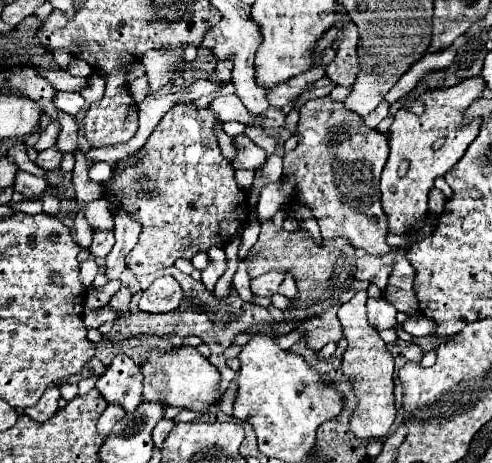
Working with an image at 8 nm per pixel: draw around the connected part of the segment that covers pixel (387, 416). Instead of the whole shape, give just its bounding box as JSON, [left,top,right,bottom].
[339,291,397,439]

